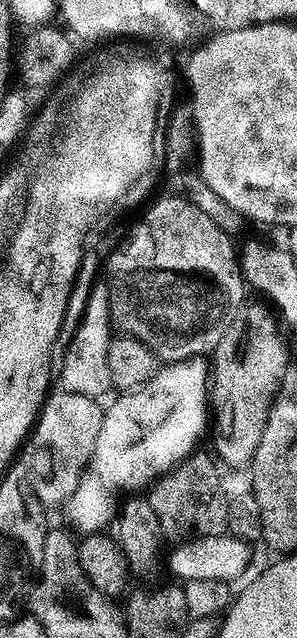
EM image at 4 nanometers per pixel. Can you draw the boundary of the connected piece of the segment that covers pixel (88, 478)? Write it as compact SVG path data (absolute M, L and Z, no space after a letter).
M199 357L190 361L174 361L158 368L153 378L141 388L122 392L118 397L121 398L113 406L105 409L103 427L99 427L99 439L95 439L95 451L89 465L63 506L66 519L81 535L104 530L116 518L119 512L117 496L120 493L137 495L140 489L148 490L154 481L170 473L198 448L197 440L207 433L207 422L211 417L211 369Z

